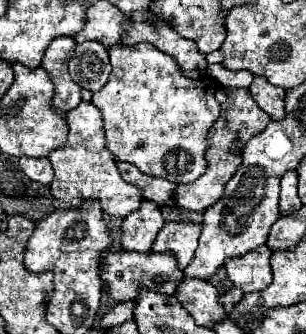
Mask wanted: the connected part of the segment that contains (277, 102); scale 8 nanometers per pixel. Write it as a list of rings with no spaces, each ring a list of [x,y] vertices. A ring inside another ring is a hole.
[[[254,76],[254,82],[250,84],[250,94],[256,100],[256,104],[266,114],[270,114],[270,118],[282,120],[286,116],[286,112],[284,112],[284,96],[286,96],[286,90],[282,90],[278,86],[272,86],[262,76]]]

